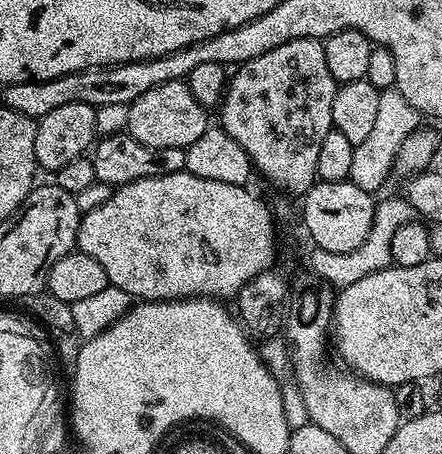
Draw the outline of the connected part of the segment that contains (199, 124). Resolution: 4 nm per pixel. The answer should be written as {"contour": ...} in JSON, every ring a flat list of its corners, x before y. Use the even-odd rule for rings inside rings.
{"contour":[[171,80,162,86,154,86,154,90,146,90,135,100,133,104,128,105,128,126,127,135,138,141,142,146,153,150,171,148,173,150,183,150,193,144,196,139,202,138,202,134,210,126,208,120,209,113,194,98,194,94,188,89,184,80]]}

